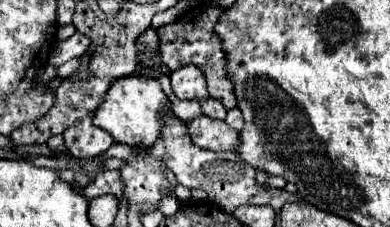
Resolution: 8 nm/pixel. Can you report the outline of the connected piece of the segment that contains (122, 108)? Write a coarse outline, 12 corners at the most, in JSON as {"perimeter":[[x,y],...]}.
{"perimeter":[[138,72],[116,80],[94,124],[152,146],[172,102]]}

